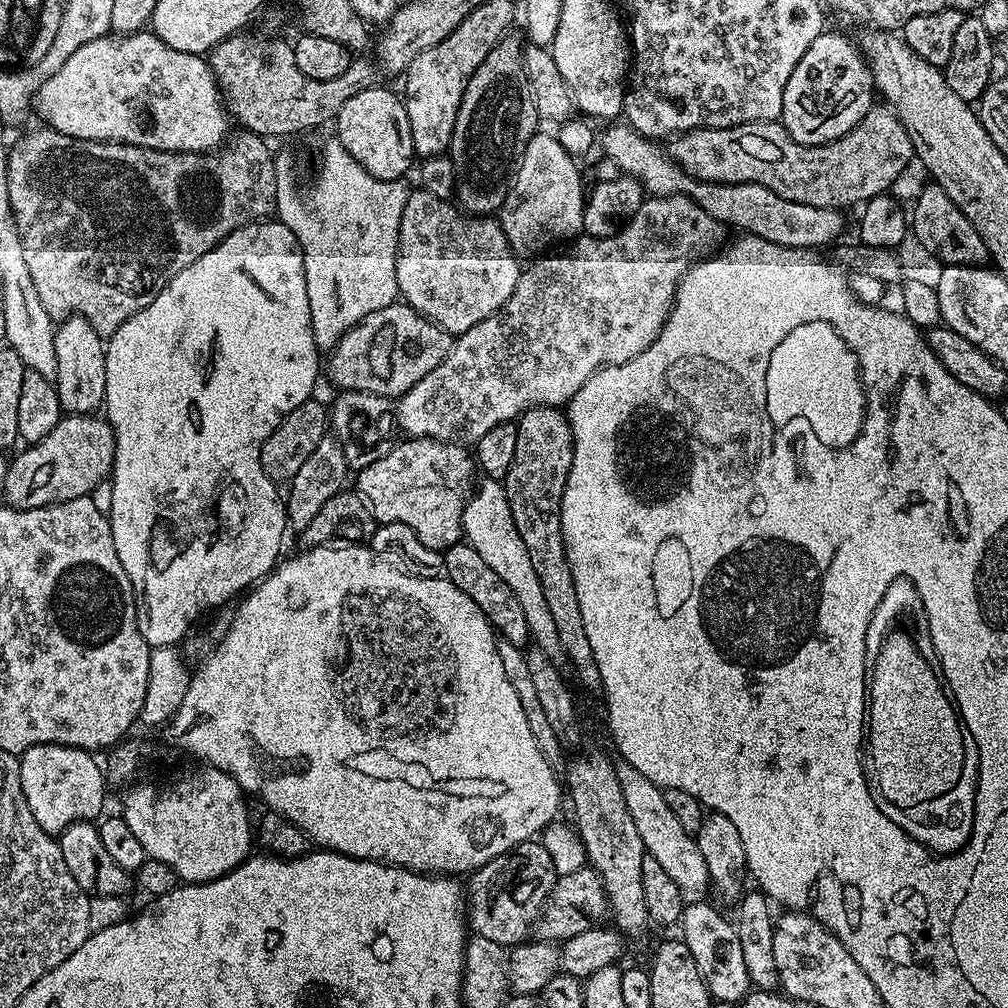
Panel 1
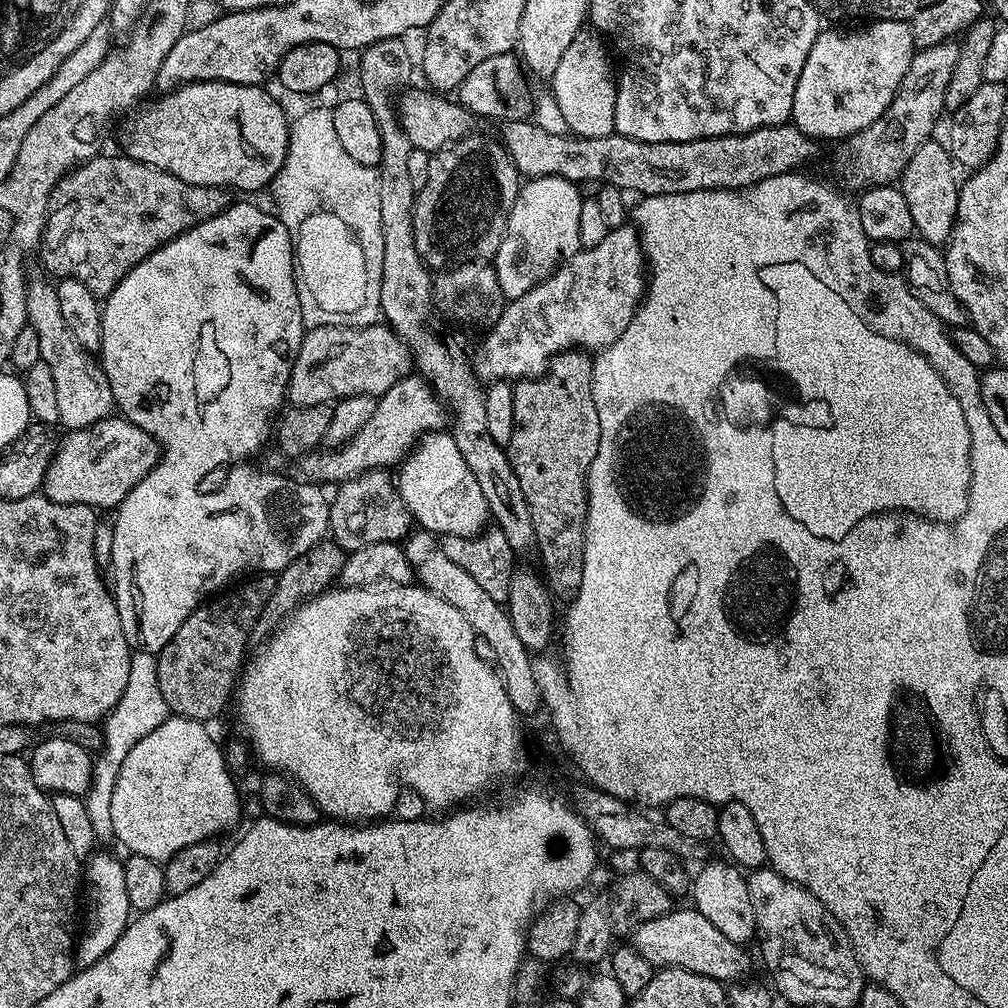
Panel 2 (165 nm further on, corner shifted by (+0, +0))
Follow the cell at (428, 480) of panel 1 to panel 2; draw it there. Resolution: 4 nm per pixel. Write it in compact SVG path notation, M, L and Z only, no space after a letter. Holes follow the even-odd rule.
M384 470L364 472L335 489L336 497L330 500L328 523L335 543L345 553L357 552L374 542L400 542L413 531L413 518L399 498L393 477L388 475Z

